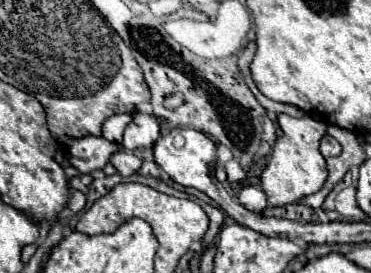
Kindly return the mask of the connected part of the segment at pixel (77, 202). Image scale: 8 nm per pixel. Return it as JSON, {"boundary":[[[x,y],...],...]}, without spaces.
{"boundary":[[[72,191],[68,197],[67,208],[75,213],[81,212],[86,204],[86,195],[81,191]]]}

